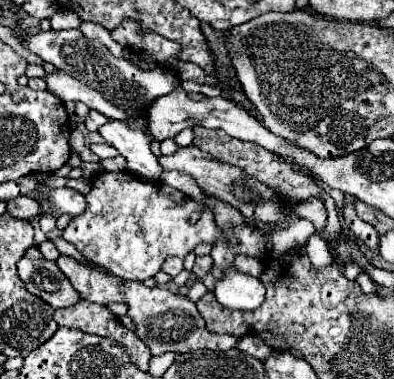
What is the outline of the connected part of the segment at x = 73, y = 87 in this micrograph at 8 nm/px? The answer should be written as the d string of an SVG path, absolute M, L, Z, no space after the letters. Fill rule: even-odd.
M50 72L46 74L46 84L48 84L48 90L58 96L62 102L68 102L68 100L74 100L74 102L84 102L88 108L94 108L98 110L100 114L104 114L106 118L118 118L118 120L124 120L128 118L128 112L118 108L114 102L106 100L100 92L88 88L86 84L82 84L80 80L72 78L70 74L66 72Z

